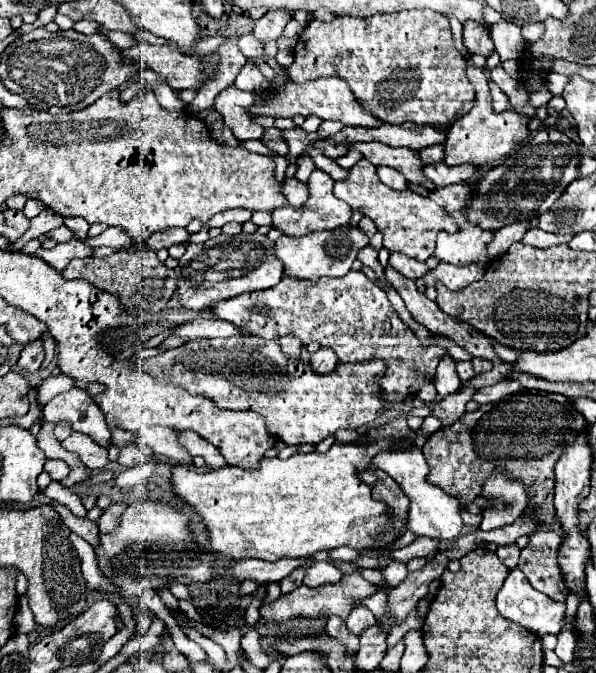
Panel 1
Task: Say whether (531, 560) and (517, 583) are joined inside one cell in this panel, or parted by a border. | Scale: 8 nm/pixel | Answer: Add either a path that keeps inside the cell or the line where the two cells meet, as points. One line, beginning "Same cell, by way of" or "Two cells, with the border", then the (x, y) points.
Two cells, with the border (517, 568), (524, 573), (534, 589), (541, 591), (554, 601), (565, 602)

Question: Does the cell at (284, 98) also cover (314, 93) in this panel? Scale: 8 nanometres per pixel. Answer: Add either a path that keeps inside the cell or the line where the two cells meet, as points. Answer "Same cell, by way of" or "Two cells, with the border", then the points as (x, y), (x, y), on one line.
Same cell, by way of (298, 90)

